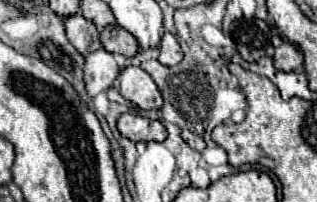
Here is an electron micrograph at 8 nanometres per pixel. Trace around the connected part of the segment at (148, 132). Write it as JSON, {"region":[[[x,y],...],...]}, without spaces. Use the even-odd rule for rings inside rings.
{"region":[[[125,113],[117,121],[117,129],[123,137],[131,141],[163,141],[167,137],[167,129],[161,121],[151,121],[139,113]]]}

